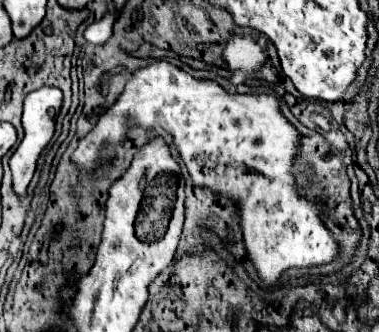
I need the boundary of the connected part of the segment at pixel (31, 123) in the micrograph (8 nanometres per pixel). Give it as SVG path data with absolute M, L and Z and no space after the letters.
M41 87L31 91L25 97L25 105L23 105L23 129L25 129L25 137L21 141L21 145L15 149L15 153L11 155L11 173L13 173L13 189L17 195L25 195L25 189L35 173L35 165L37 159L41 155L41 151L47 147L47 143L51 141L53 133L55 133L55 117L61 111L61 103L63 103L63 93L57 87Z

